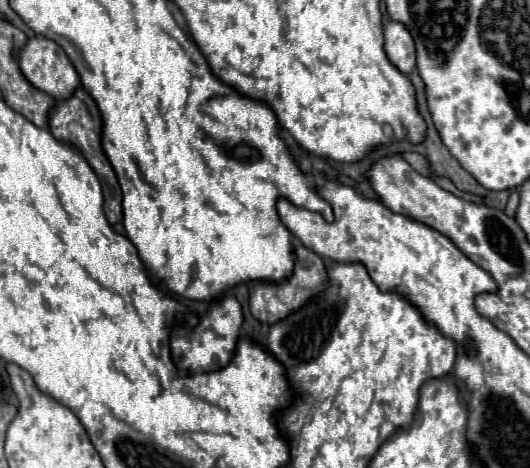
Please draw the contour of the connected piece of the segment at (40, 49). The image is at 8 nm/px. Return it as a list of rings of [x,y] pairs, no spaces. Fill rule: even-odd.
[[[41,35],[29,37],[27,43],[21,47],[19,67],[21,67],[21,73],[25,75],[25,79],[27,79],[33,87],[49,93],[53,99],[67,99],[67,97],[71,97],[71,93],[81,85],[79,75],[77,75],[75,67],[71,65],[69,57],[65,55],[65,51],[61,49],[61,45],[57,45],[53,39],[41,37]]]

